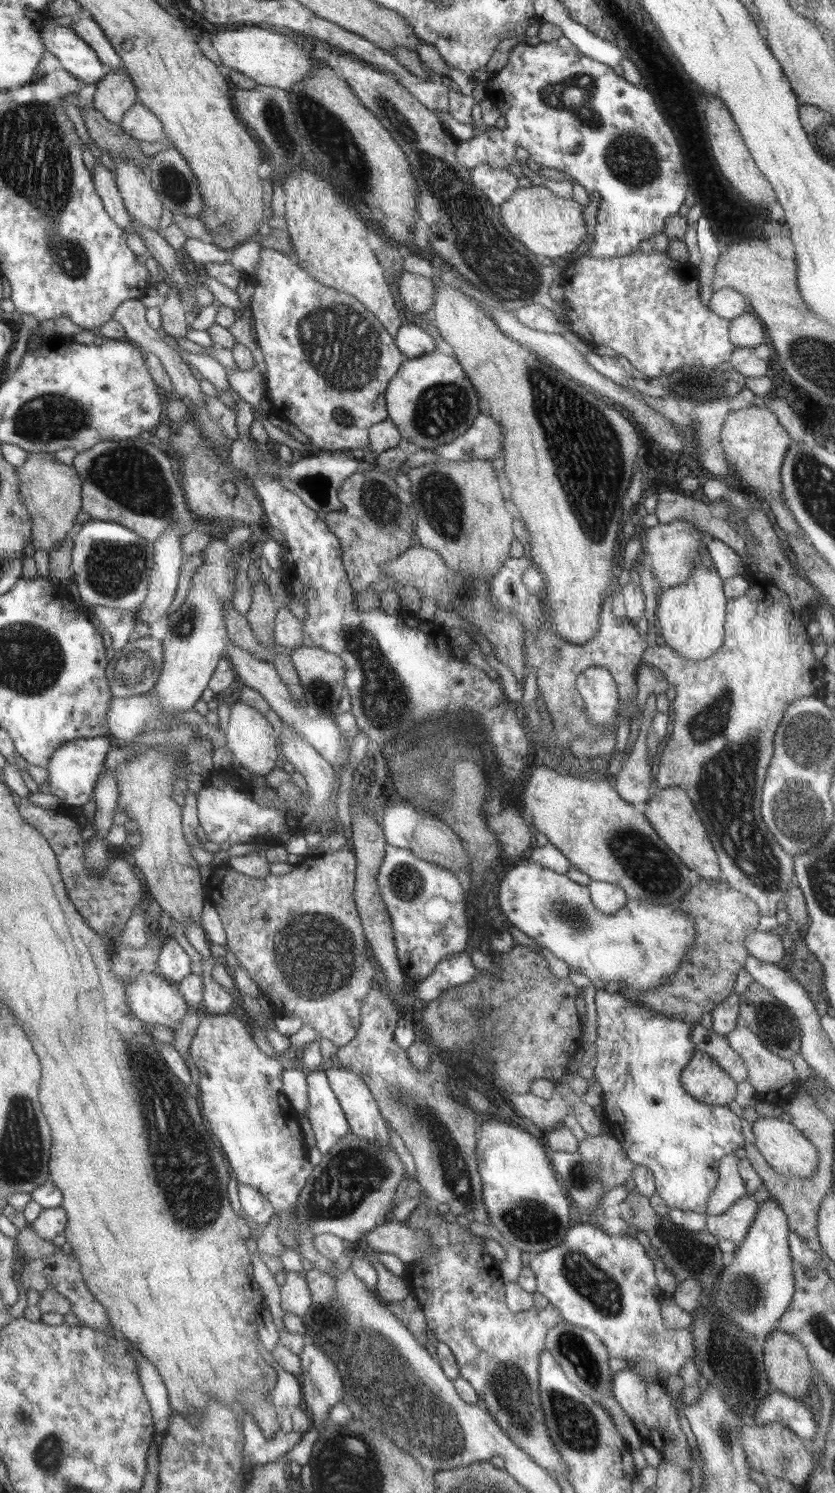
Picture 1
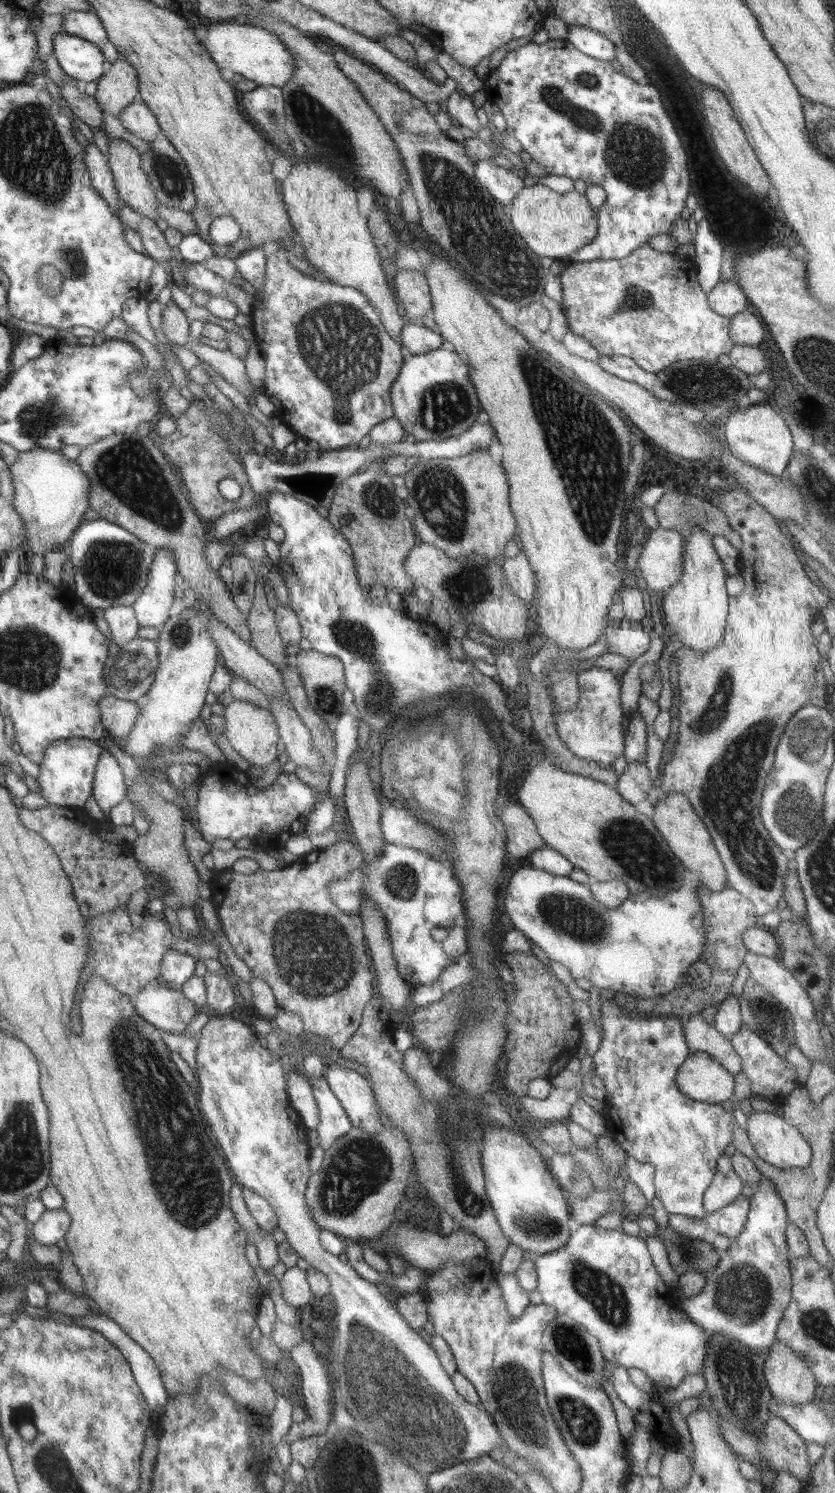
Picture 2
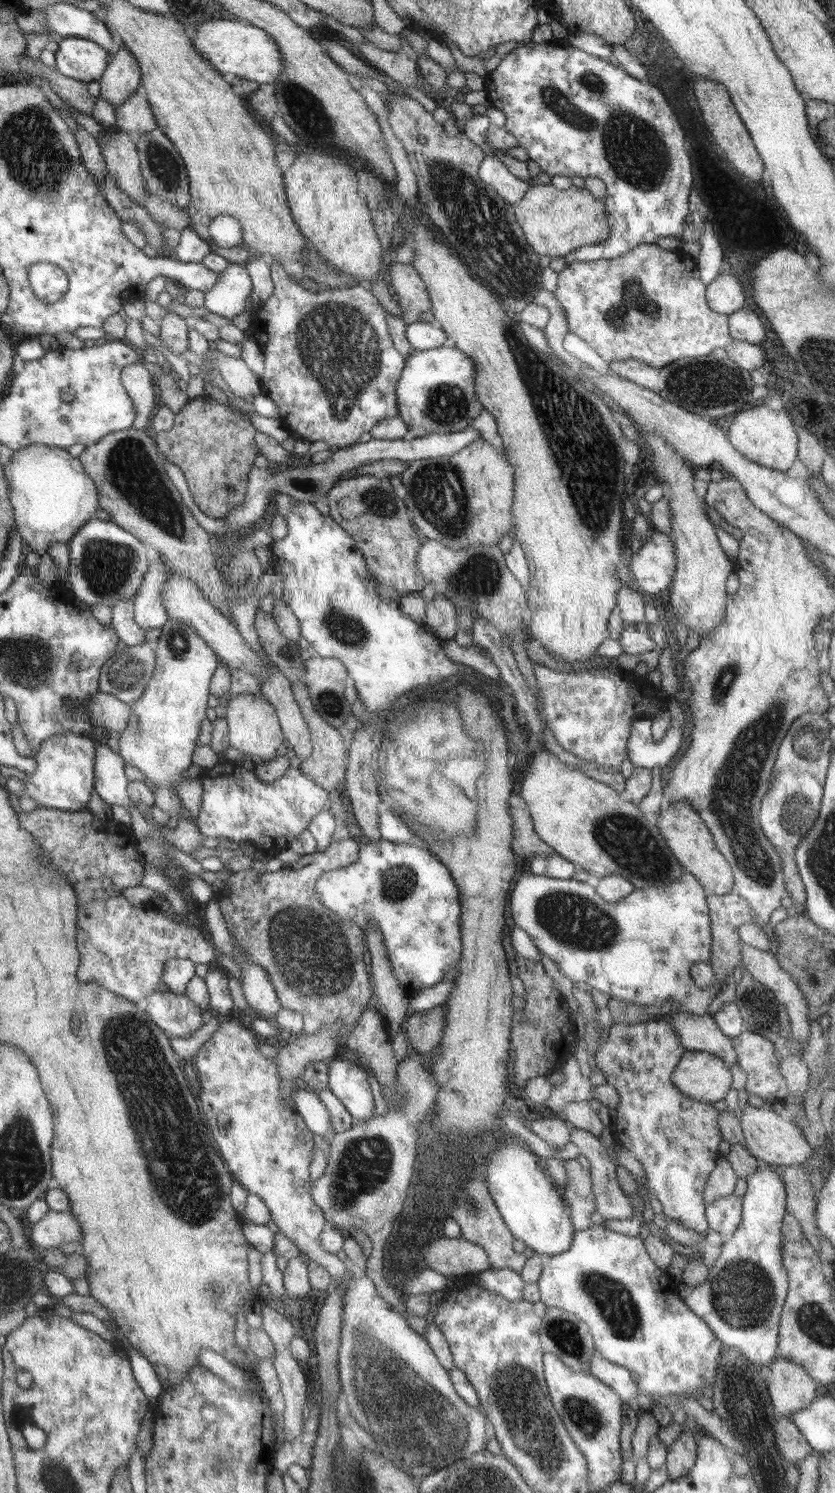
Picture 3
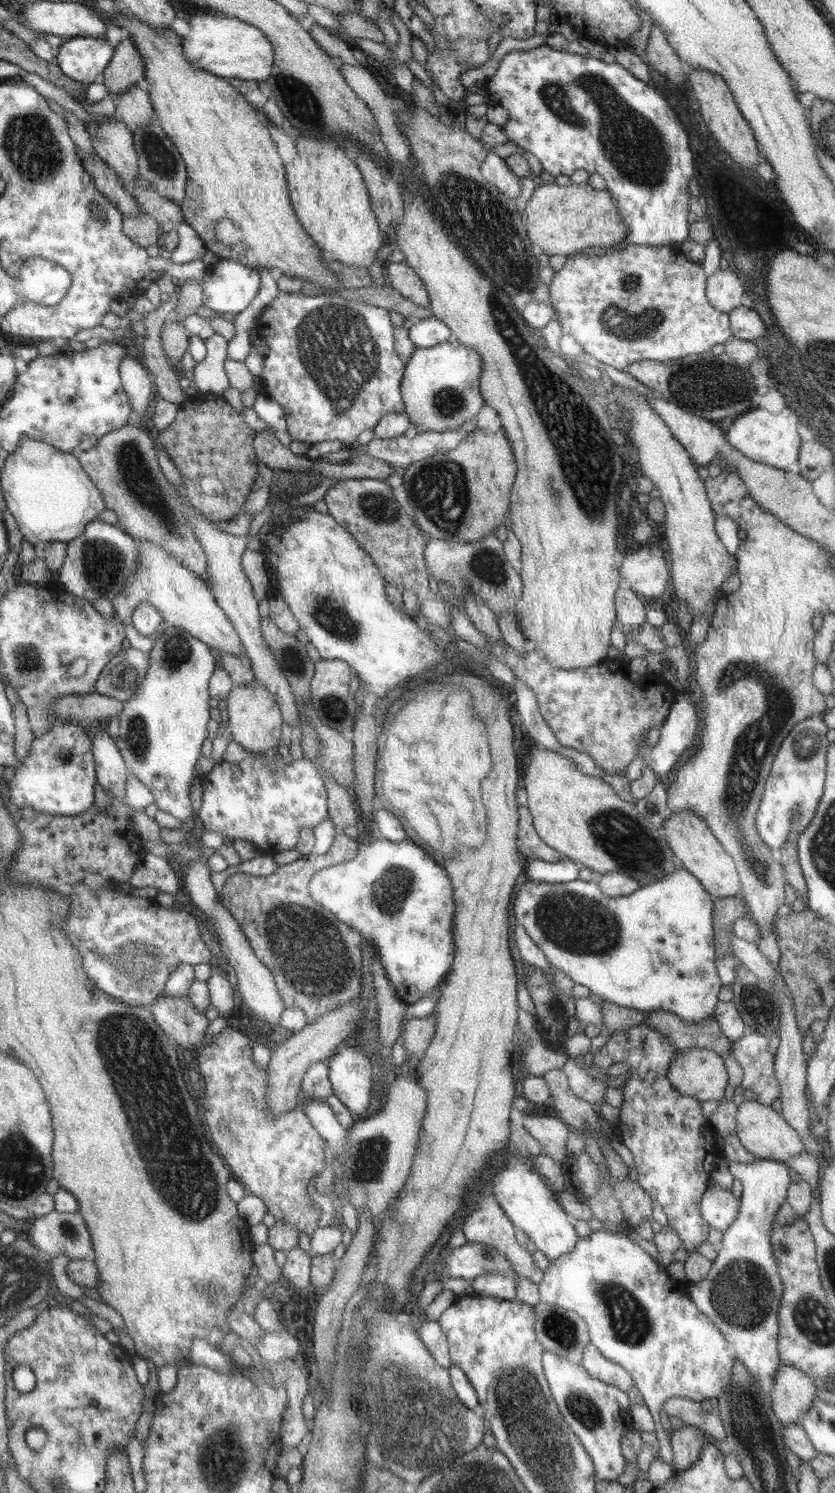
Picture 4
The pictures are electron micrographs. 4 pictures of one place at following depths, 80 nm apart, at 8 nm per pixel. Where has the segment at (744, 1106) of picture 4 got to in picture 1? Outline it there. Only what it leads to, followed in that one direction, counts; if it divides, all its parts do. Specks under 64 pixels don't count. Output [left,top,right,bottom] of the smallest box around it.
[752,1117,819,1178]

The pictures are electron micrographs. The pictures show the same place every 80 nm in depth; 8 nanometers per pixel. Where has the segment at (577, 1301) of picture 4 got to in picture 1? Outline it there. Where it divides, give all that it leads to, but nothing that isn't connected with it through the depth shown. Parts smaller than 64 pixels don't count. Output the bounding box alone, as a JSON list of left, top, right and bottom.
[527,1222,694,1378]

